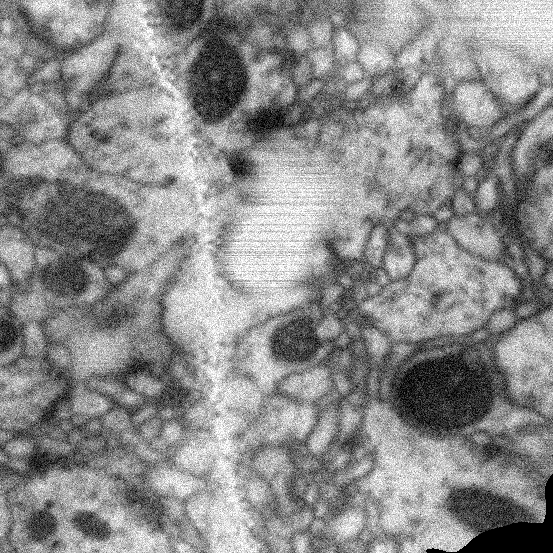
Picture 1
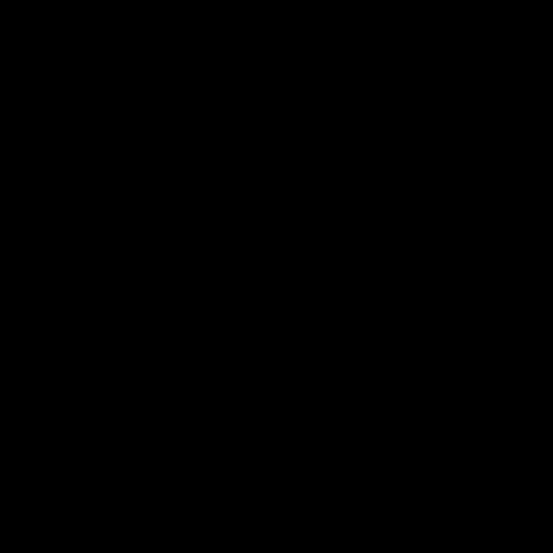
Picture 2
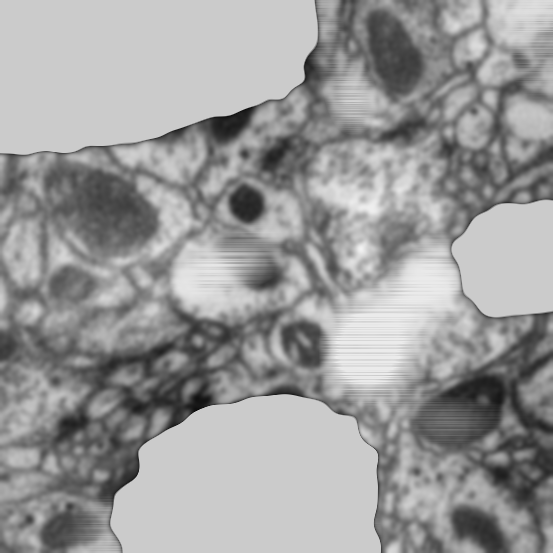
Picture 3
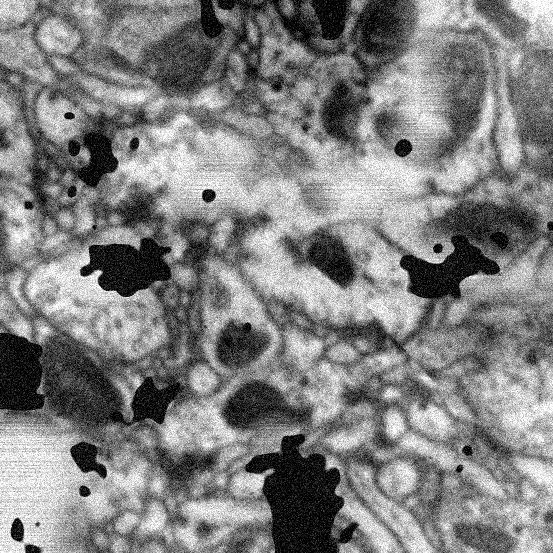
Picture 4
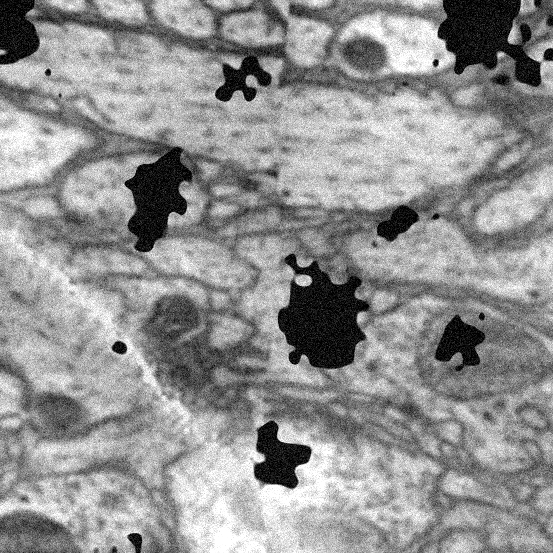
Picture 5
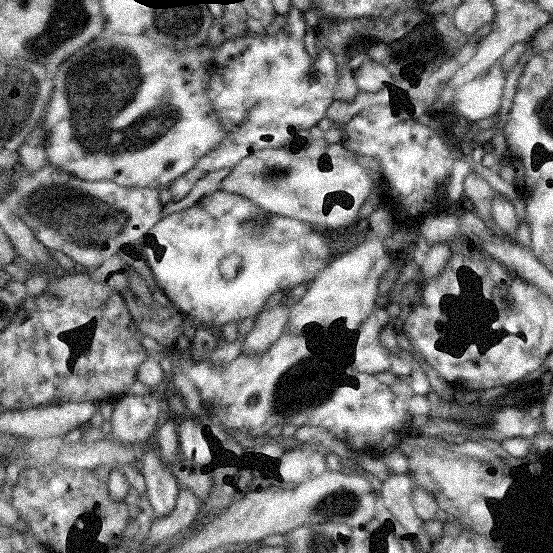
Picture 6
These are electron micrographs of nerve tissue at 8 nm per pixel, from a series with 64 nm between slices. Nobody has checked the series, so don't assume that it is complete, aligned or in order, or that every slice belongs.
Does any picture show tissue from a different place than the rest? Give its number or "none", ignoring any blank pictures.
5

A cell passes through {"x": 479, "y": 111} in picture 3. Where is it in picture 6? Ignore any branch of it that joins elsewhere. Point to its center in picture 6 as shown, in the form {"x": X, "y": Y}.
{"x": 482, "y": 98}

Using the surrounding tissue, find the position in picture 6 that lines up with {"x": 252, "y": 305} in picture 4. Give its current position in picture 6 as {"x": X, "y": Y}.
{"x": 316, "y": 289}

